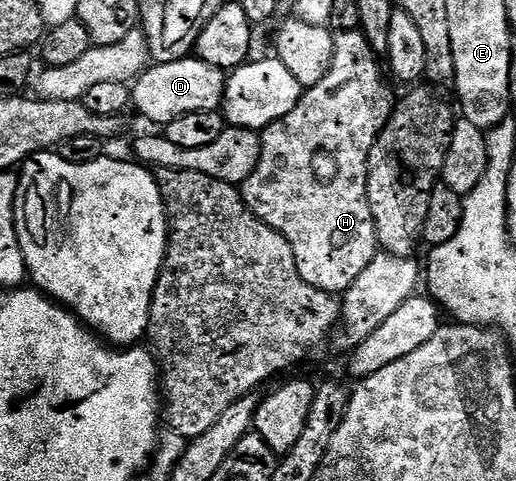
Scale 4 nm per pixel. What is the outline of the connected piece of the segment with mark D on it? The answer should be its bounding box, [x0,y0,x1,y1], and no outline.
[131,58,226,126]

